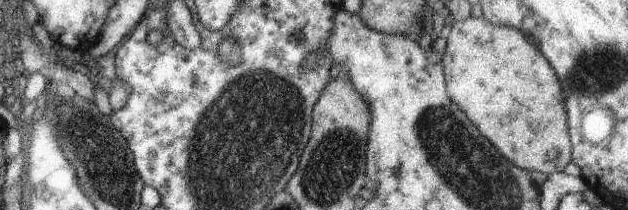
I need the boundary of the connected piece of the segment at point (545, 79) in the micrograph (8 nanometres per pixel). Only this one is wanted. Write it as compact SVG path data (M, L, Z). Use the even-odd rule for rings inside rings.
M484 17L454 22L443 56L443 72L450 101L454 101L484 137L514 165L528 171L551 174L562 172L571 162L572 143L569 134L566 103L556 71L522 31L499 26Z

